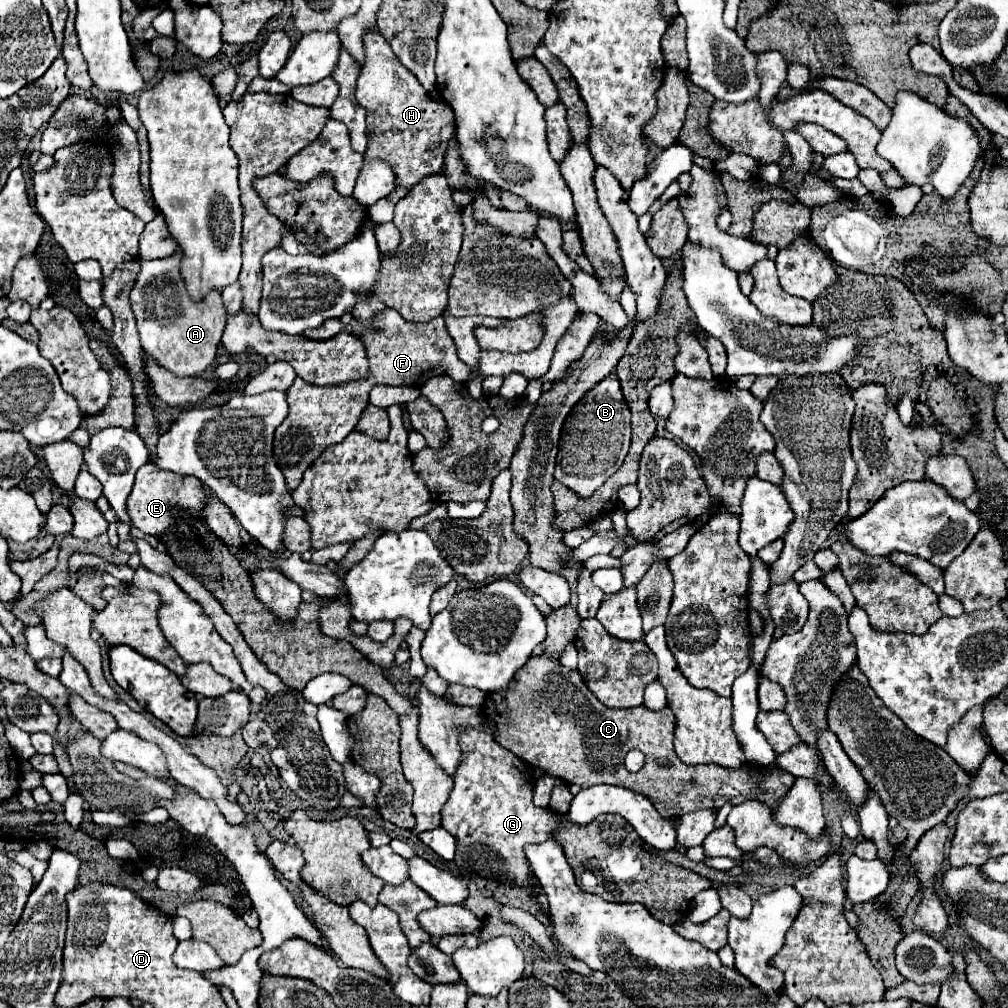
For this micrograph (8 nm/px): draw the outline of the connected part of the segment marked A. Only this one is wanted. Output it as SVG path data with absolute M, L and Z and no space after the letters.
M180 250L162 260L142 260L140 274L130 292L142 348L176 376L196 376L216 358L216 350L226 326L222 296L212 290L204 300L192 302L180 276Z

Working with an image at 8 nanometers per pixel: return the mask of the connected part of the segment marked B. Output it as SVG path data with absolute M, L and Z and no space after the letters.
M612 372L588 394L584 394L584 398L578 402L578 406L572 408L570 416L566 418L562 426L554 478L572 492L576 492L580 498L590 498L592 492L622 466L628 454L630 416L630 408L620 390L620 380Z

